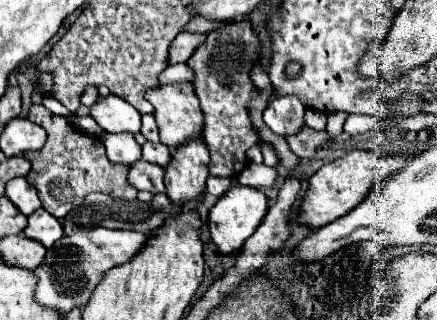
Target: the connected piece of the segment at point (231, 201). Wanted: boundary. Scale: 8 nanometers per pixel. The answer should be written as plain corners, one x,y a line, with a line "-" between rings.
244,185
230,187
218,199
218,203
210,209
210,217
208,217
208,229
212,235
212,243
216,245
216,253
218,255
230,255
230,253
238,251
244,245
244,241
258,229
266,211
268,211
268,199
262,191
250,189

